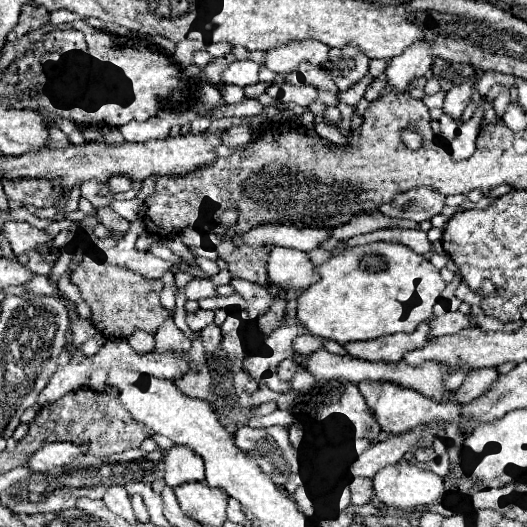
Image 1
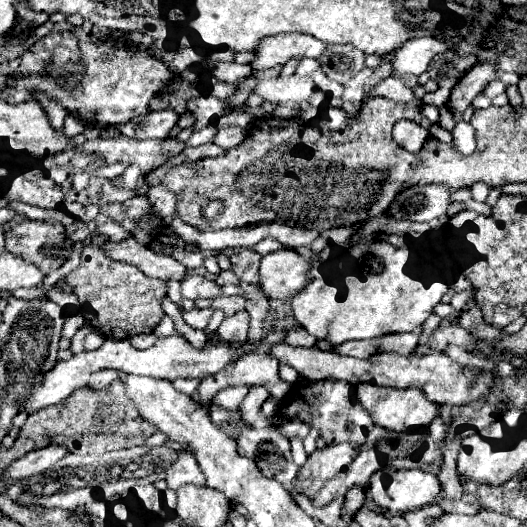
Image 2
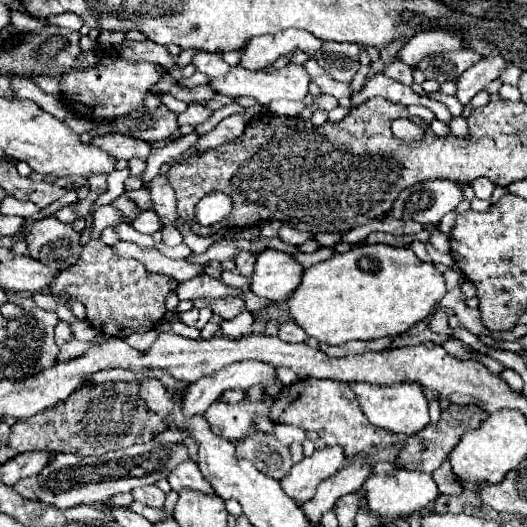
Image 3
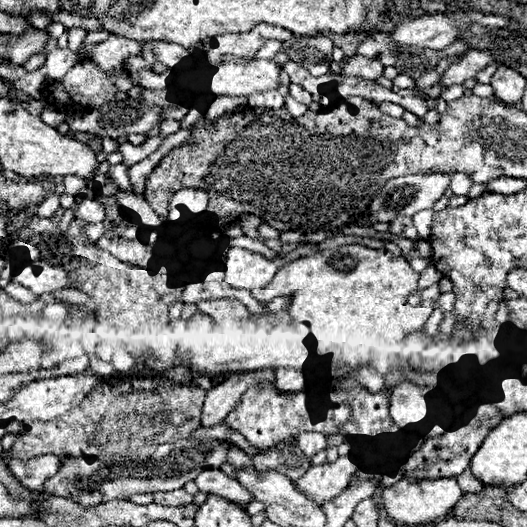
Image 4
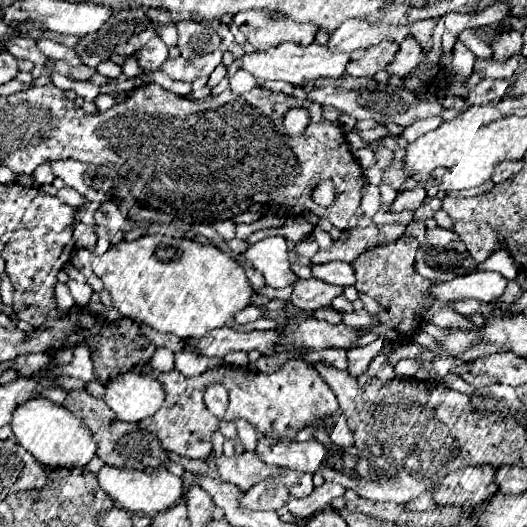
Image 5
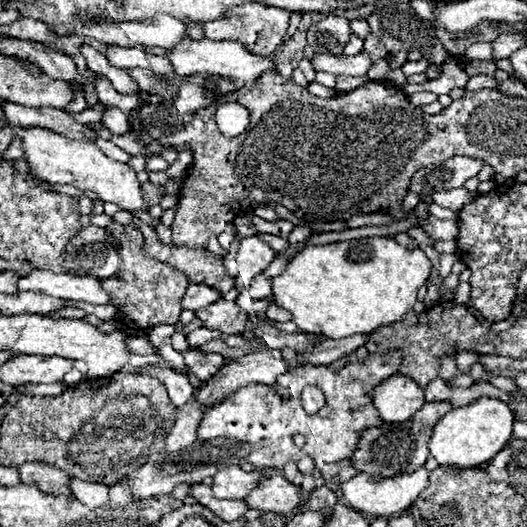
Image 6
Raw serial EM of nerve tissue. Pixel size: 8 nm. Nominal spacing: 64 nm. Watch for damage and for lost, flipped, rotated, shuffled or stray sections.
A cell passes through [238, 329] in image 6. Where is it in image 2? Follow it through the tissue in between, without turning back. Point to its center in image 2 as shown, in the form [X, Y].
[230, 305]

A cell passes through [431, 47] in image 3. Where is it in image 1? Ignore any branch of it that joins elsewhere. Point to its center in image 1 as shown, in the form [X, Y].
[413, 63]

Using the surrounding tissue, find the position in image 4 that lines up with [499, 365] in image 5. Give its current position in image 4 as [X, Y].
[45, 352]

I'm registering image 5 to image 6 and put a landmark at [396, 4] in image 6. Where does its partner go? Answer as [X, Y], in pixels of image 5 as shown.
[132, 4]

